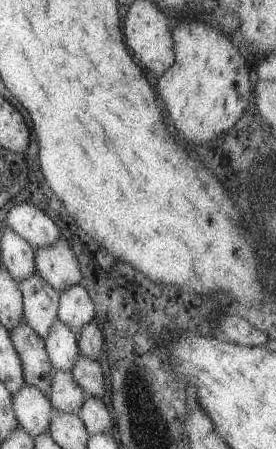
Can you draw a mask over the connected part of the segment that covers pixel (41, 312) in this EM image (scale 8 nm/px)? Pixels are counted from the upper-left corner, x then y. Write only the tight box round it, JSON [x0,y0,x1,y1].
[18,272,58,340]

